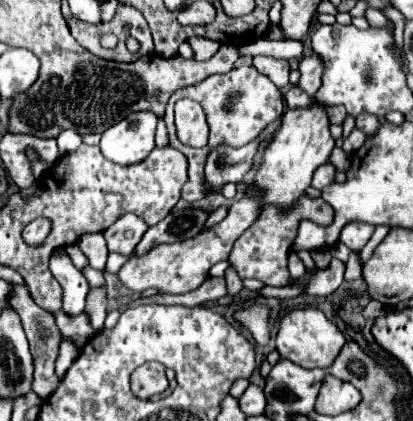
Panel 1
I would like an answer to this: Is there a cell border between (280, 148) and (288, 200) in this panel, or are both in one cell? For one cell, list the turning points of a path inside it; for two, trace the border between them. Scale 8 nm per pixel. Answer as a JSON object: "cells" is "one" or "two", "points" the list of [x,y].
{"cells":"one","points":[[287,189]]}

